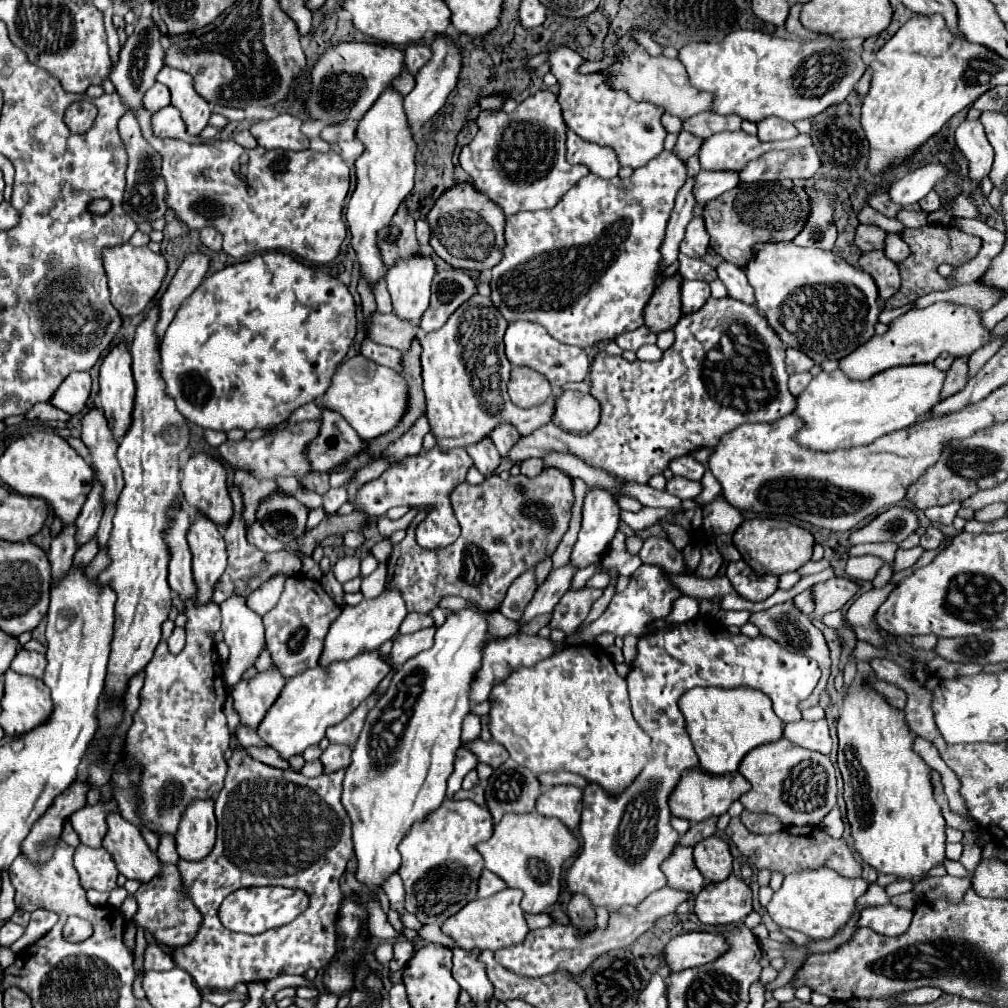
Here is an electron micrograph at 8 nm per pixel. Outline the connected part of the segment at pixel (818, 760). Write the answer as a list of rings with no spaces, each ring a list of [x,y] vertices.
[[[779,739],[777,743],[761,745],[759,749],[753,749],[743,759],[743,765],[739,765],[739,773],[753,785],[751,791],[739,799],[743,807],[753,813],[775,815],[781,819],[783,825],[819,825],[823,817],[837,805],[837,779],[829,755],[797,747],[787,739]]]

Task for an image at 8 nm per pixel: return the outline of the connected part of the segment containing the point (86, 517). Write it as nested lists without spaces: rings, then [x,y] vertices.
[[[93,475],[93,489],[83,505],[83,511],[79,513],[75,525],[79,529],[79,545],[87,543],[91,537],[95,537],[101,515],[103,515],[103,485],[97,481],[97,475]]]

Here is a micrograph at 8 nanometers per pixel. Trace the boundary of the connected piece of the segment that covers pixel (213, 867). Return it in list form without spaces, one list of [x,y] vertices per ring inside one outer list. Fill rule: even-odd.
[[[233,751],[233,757],[227,761],[227,765],[229,769],[225,785],[215,799],[215,847],[201,861],[177,861],[177,869],[183,881],[183,895],[191,897],[191,901],[203,915],[203,921],[195,939],[187,945],[171,949],[171,955],[177,967],[191,973],[199,989],[235,987],[239,983],[253,981],[267,983],[283,973],[303,975],[309,969],[327,967],[335,957],[335,919],[343,897],[339,889],[339,879],[347,869],[347,861],[355,855],[351,841],[351,819],[341,803],[345,771],[306,777],[297,771],[269,767],[261,761],[251,759],[245,751]],[[251,885],[283,885],[303,889],[311,895],[311,905],[293,923],[281,925],[277,929],[263,931],[259,935],[233,933],[219,921],[219,905],[229,893]]]

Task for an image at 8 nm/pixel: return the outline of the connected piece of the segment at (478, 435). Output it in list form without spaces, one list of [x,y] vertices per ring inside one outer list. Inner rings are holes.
[[[475,293],[459,305],[447,323],[421,337],[423,391],[427,397],[427,419],[441,449],[469,447],[487,437],[499,421],[511,421],[521,435],[547,425],[555,413],[555,399],[531,409],[519,409],[507,395],[511,363],[503,353],[503,333],[507,321],[495,309],[489,297]]]

